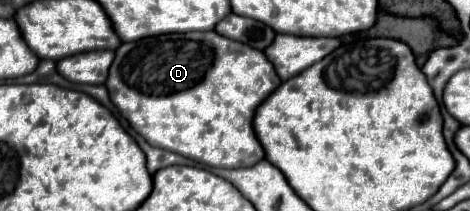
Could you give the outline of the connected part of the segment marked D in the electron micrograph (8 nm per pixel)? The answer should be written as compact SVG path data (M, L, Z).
M190 31L122 43L116 49L106 89L122 117L126 117L132 129L150 145L174 151L208 167L236 169L252 167L266 157L264 147L254 133L252 119L258 105L272 95L280 83L280 77L262 51L230 41L216 31Z

